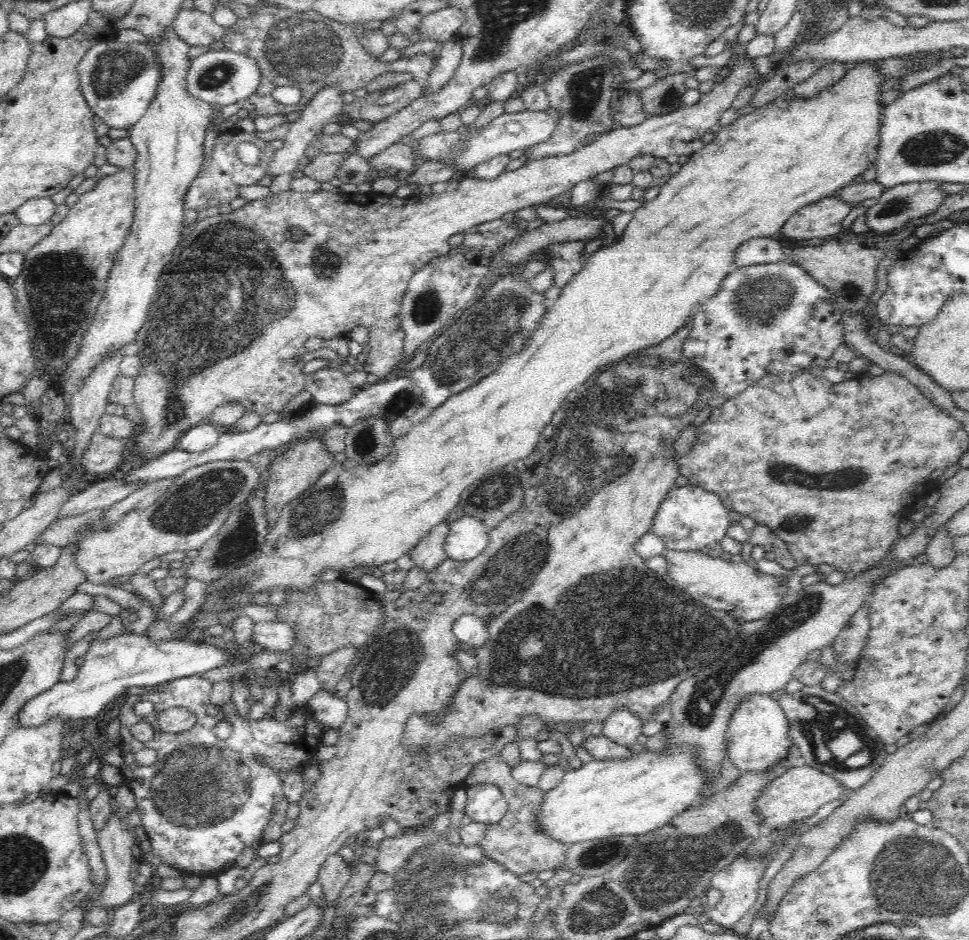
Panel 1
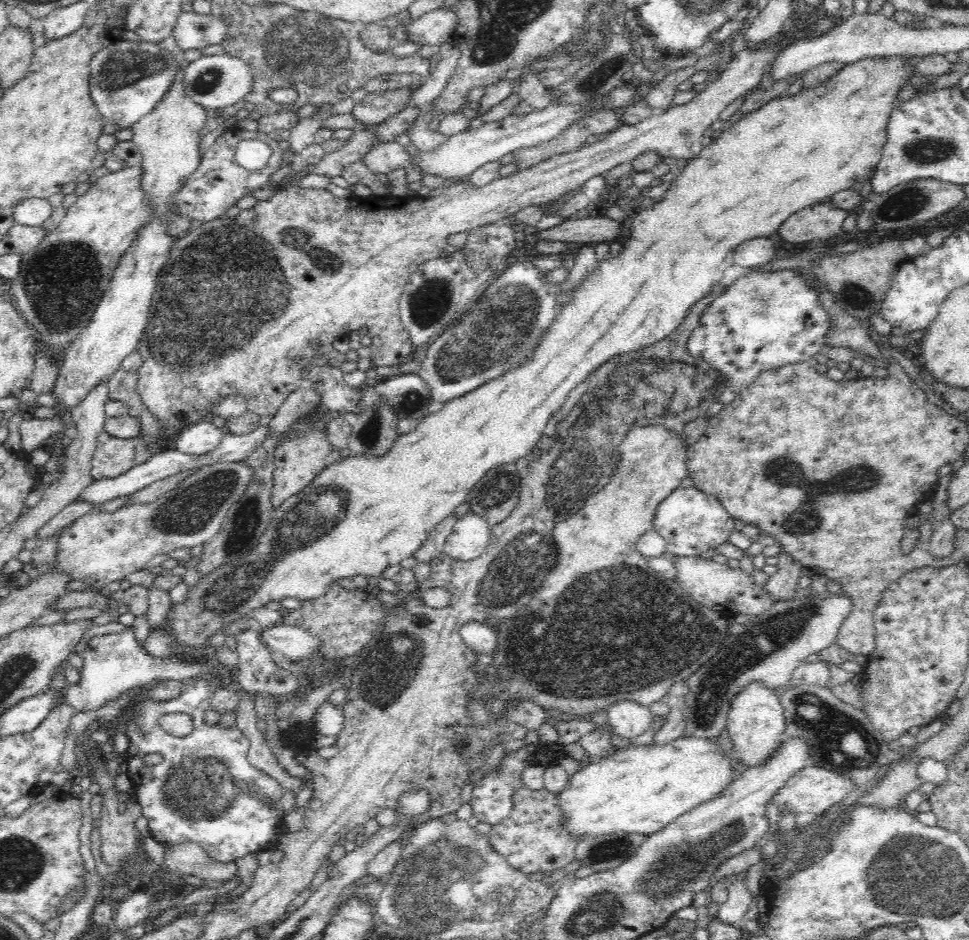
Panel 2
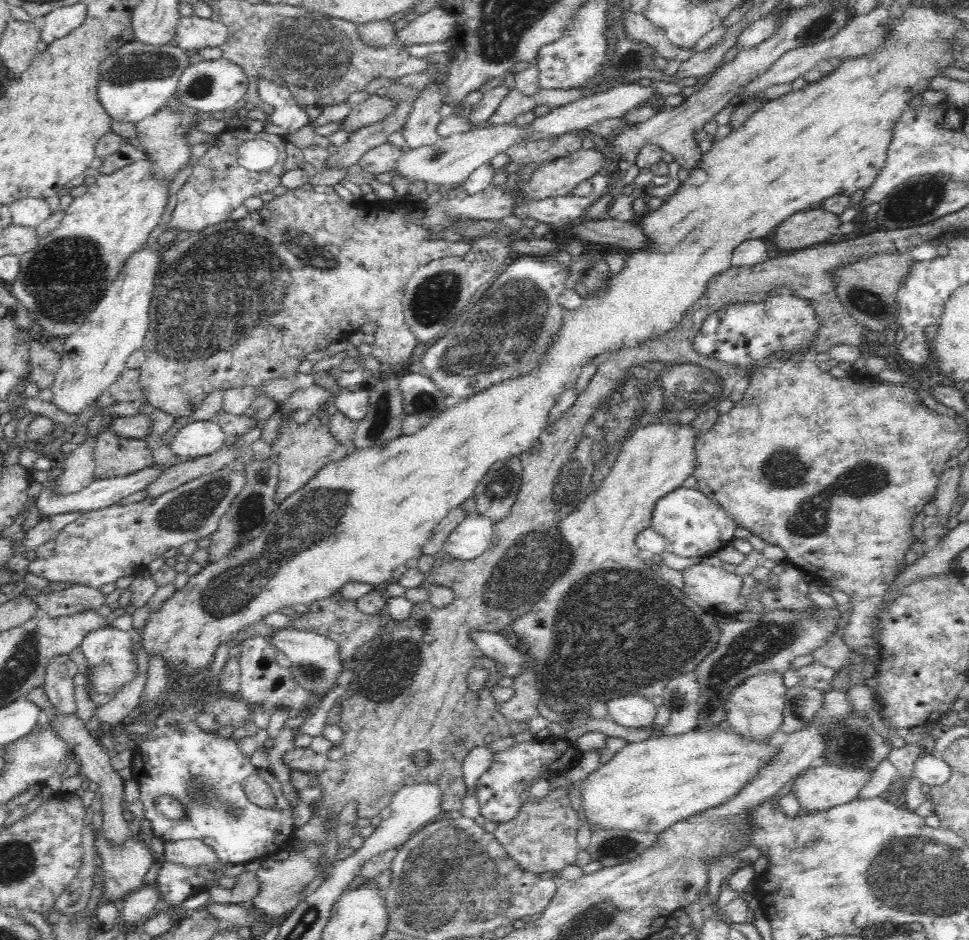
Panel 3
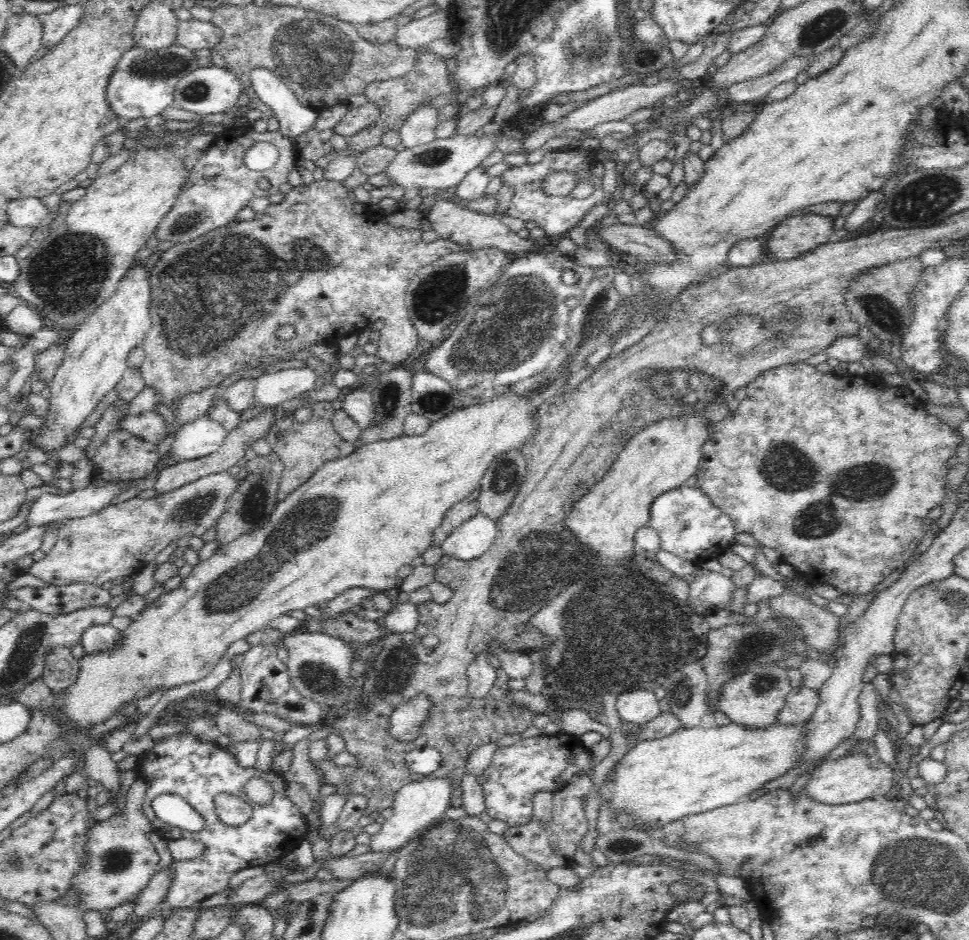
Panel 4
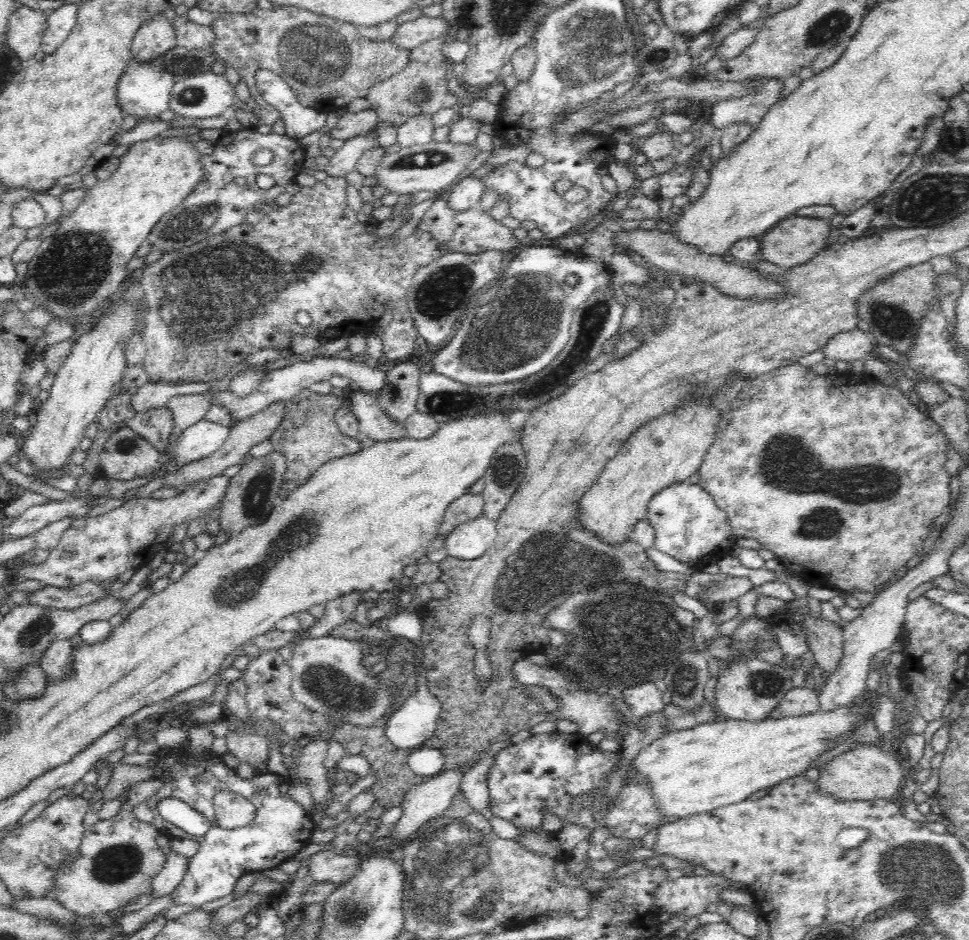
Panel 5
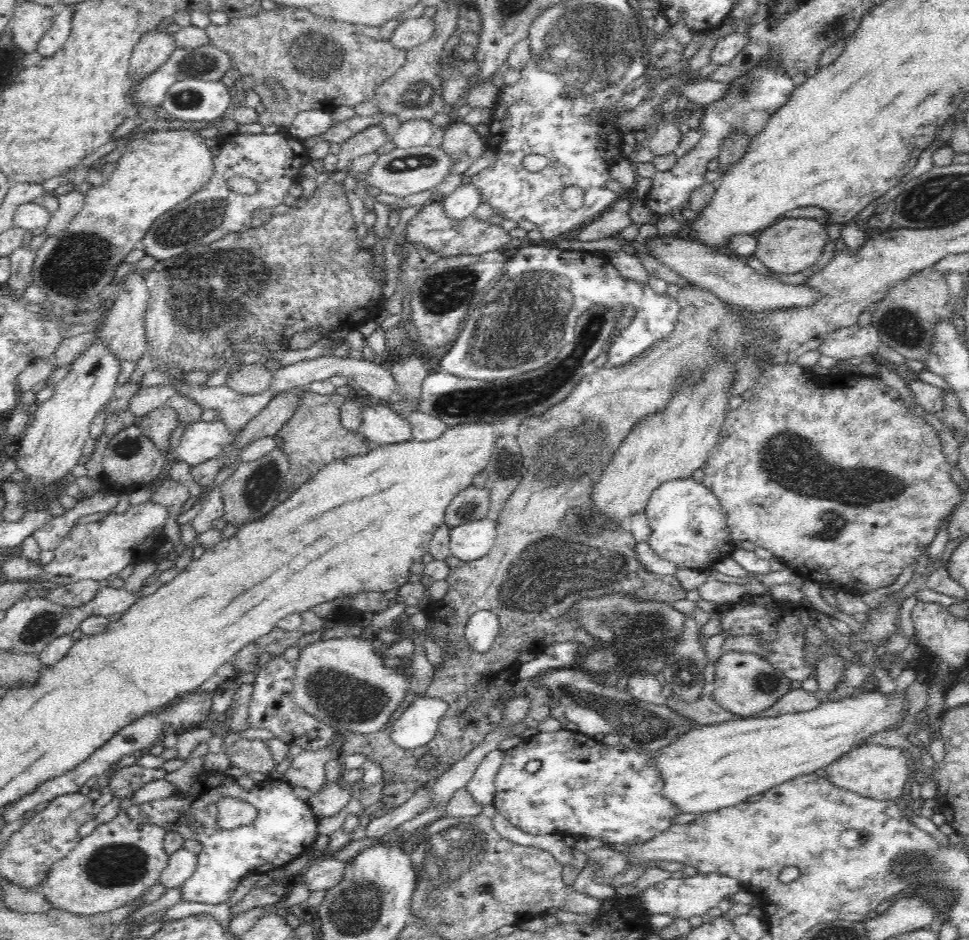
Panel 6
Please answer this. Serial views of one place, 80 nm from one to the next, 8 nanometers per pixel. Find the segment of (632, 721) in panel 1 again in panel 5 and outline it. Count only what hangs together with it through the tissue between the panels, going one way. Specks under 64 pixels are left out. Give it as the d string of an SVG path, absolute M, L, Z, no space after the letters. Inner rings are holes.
M642 682L636 686L628 686L628 690L623 690L623 701L630 708L630 714L634 718L644 718L650 714L661 712L665 707L662 701L662 694L654 685L654 682Z

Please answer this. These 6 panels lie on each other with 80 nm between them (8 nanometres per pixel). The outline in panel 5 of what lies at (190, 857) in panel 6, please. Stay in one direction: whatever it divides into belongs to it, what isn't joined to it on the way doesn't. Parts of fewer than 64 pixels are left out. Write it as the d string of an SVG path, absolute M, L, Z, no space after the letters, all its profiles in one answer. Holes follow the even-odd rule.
M172 851L166 860L162 870L152 879L148 890L152 898L162 898L171 892L183 881L184 874L187 873L188 859Z

